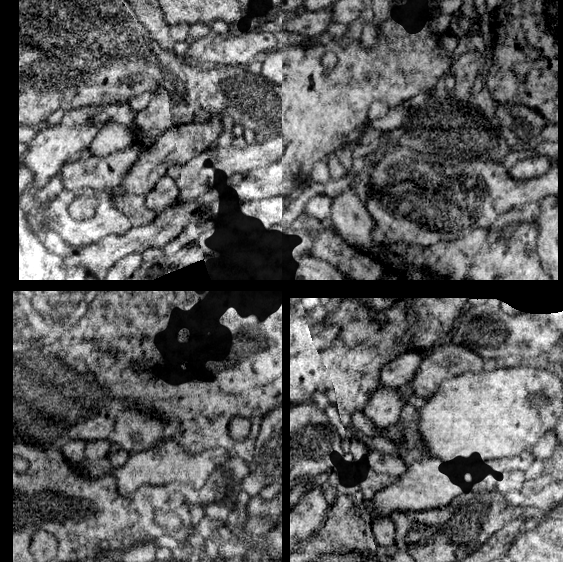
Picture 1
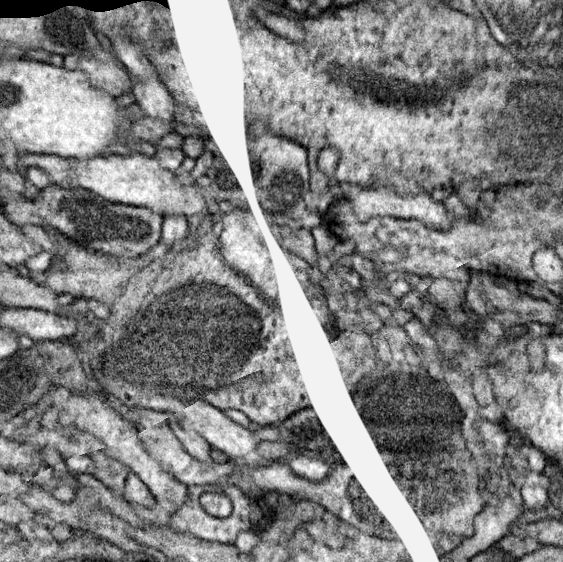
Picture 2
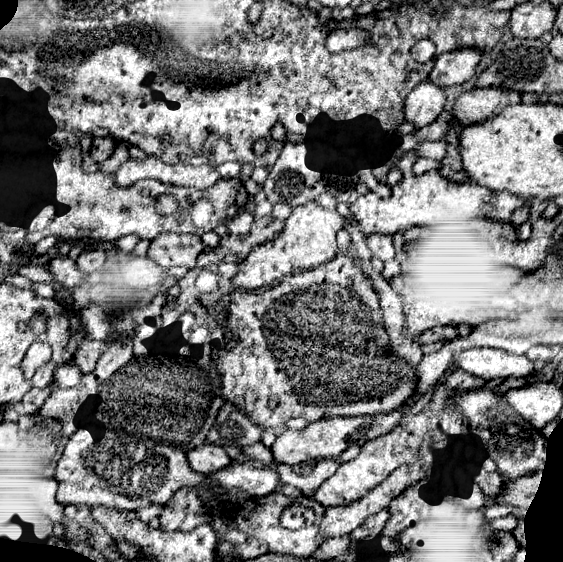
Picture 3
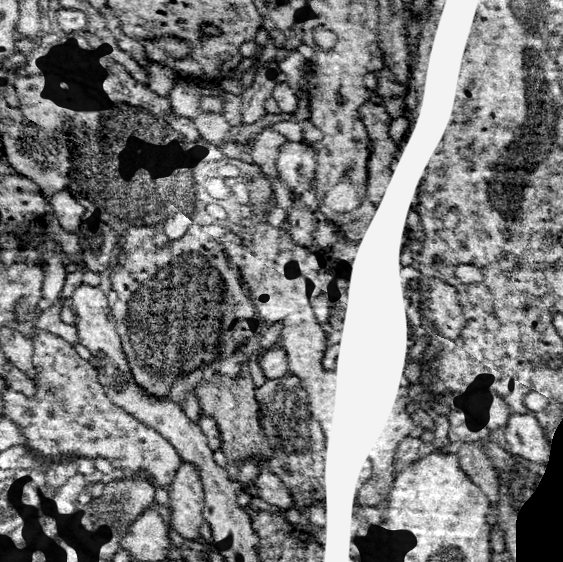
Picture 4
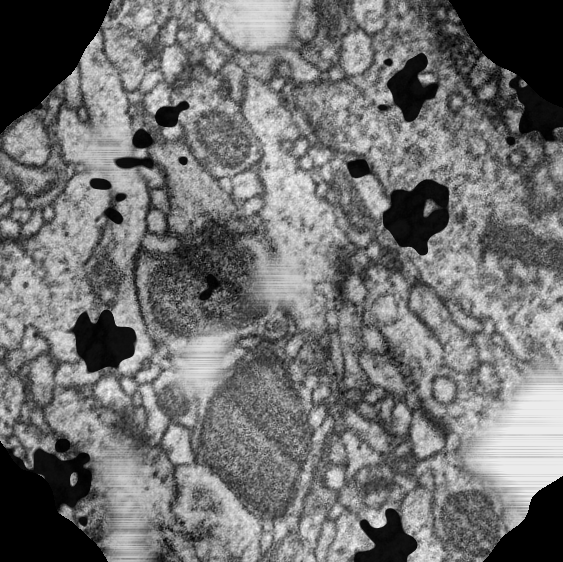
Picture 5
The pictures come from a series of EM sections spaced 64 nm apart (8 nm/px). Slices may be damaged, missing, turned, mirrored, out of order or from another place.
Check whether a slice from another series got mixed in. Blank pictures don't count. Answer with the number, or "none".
none

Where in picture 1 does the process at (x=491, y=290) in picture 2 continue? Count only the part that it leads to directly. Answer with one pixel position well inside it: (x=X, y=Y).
(x=346, y=10)

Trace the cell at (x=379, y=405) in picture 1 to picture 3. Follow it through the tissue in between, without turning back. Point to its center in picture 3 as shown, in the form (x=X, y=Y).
(x=422, y=105)

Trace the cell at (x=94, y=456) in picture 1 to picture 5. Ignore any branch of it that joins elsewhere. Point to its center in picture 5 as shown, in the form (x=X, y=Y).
(x=489, y=381)

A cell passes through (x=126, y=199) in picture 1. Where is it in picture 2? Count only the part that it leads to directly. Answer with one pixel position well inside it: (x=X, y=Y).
(x=159, y=517)

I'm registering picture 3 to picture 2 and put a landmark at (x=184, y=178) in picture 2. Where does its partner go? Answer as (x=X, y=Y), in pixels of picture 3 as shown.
(x=381, y=189)

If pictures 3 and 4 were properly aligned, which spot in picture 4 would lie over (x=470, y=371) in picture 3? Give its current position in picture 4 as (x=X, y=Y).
(x=178, y=468)

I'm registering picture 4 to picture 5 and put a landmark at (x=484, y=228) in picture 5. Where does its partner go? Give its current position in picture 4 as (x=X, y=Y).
(x=500, y=206)

